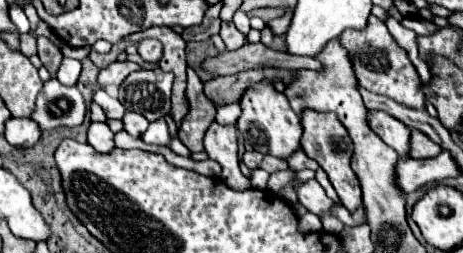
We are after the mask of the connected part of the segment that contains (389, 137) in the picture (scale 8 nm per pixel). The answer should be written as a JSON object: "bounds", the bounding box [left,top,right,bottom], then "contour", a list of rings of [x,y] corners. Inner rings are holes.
{"bounds":[368,110,410,158],"contour":[[[380,110],[368,112],[368,126],[388,144],[392,146],[402,158],[408,156],[408,142],[410,142],[410,128],[402,122],[394,120],[390,114],[382,114]]]}

